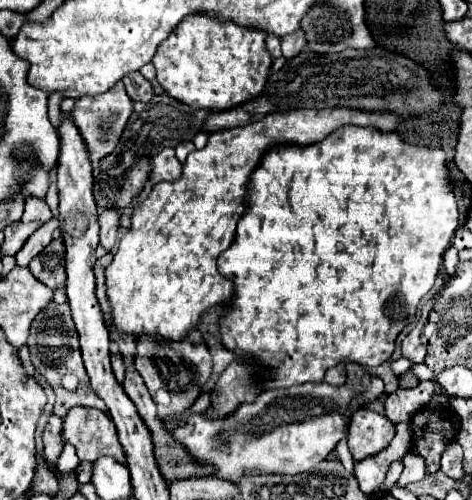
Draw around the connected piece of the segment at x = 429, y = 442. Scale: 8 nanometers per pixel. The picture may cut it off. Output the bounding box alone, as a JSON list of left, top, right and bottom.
[412,406,456,474]

